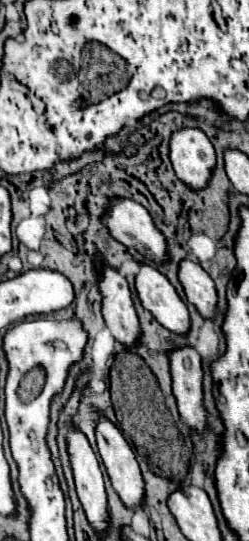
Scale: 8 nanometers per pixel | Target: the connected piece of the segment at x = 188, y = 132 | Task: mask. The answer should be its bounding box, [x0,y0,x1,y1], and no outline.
[169,128,217,192]

